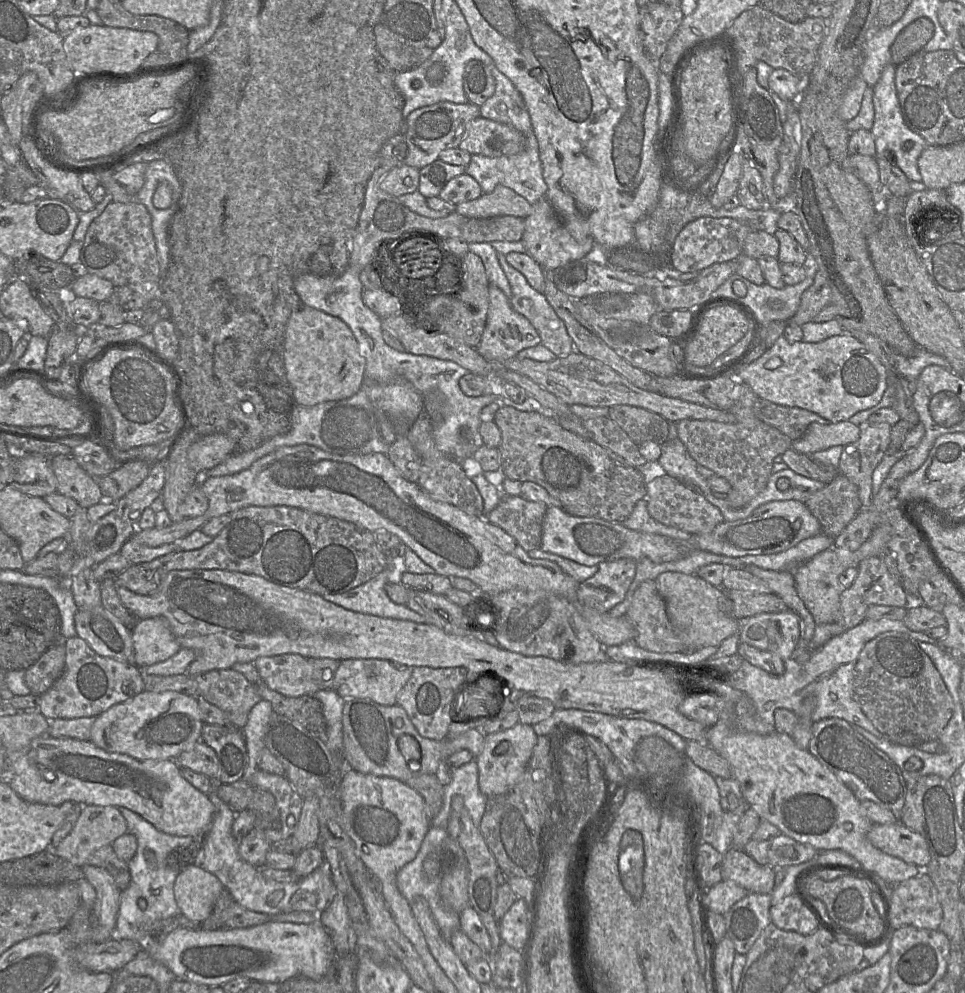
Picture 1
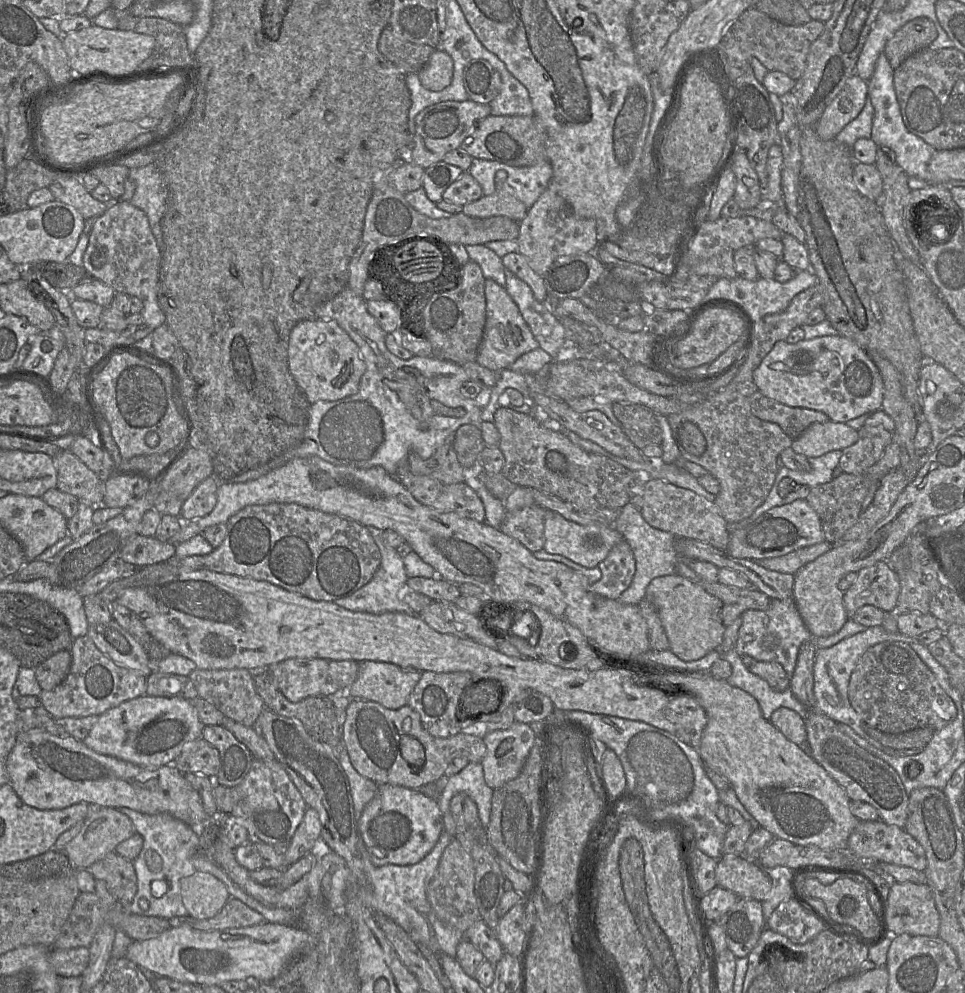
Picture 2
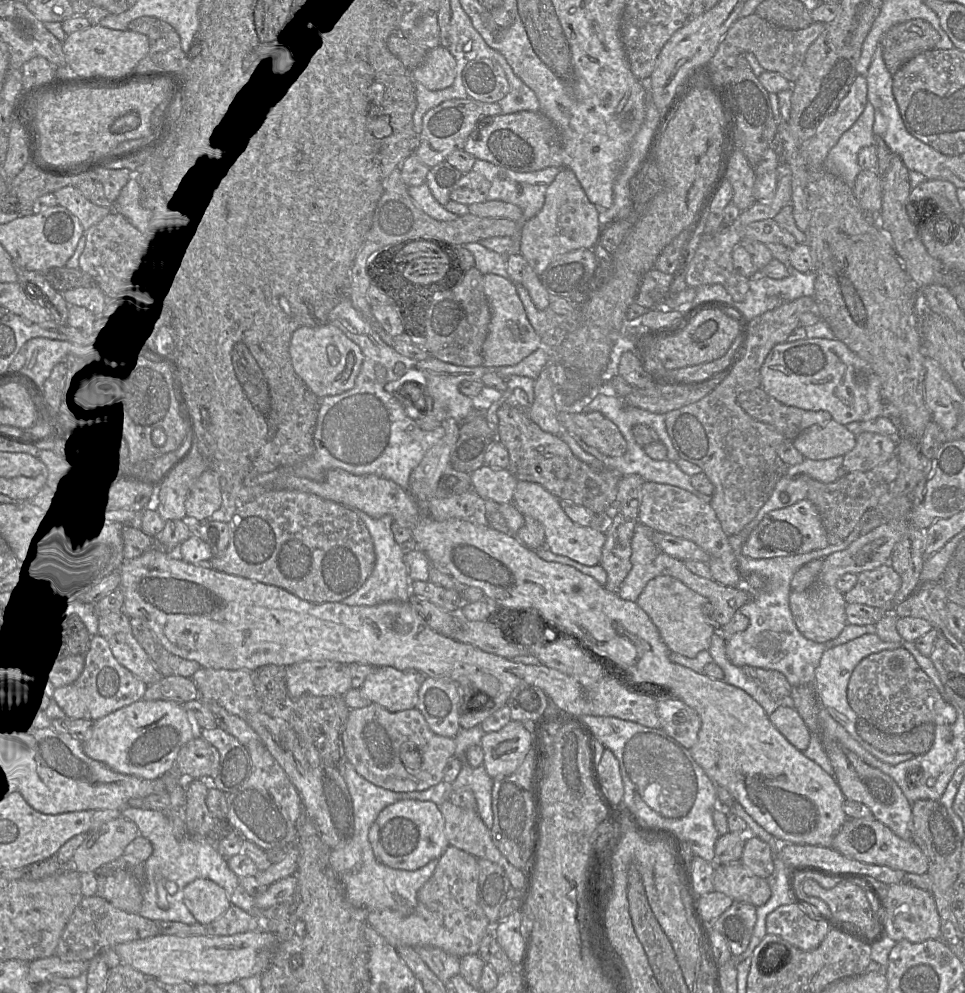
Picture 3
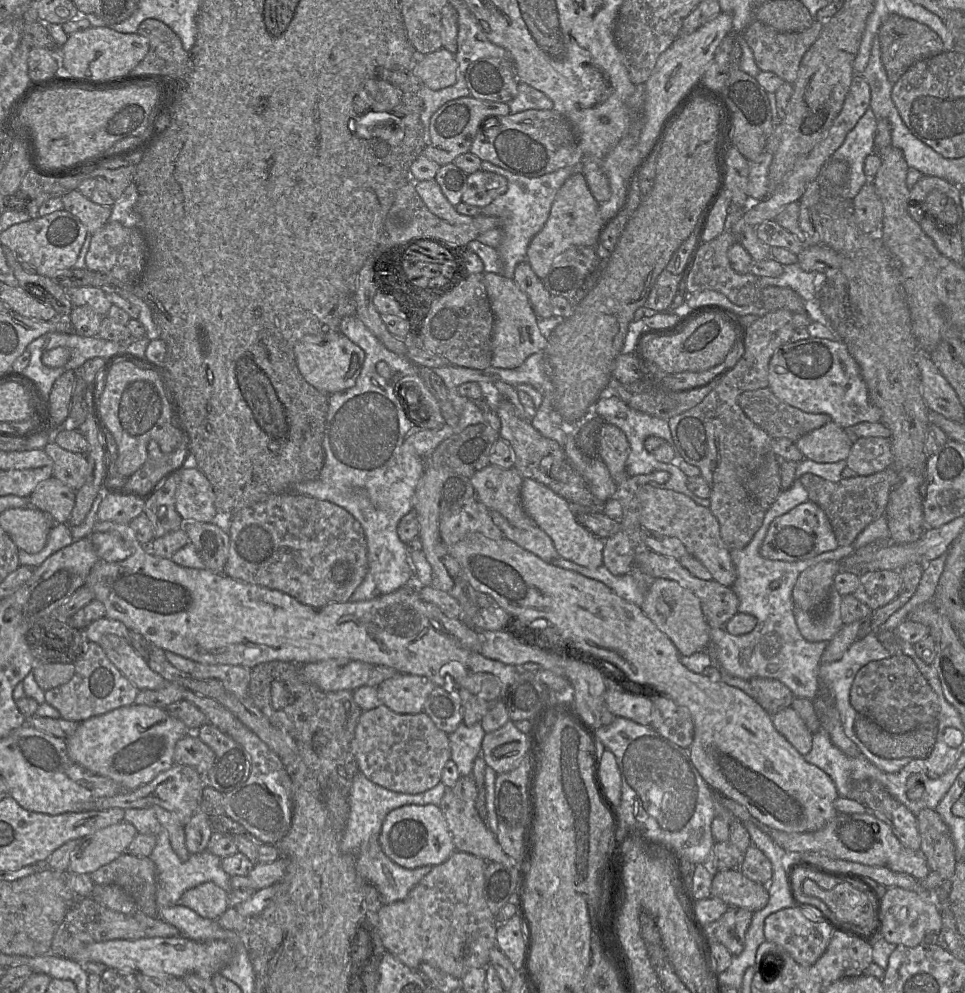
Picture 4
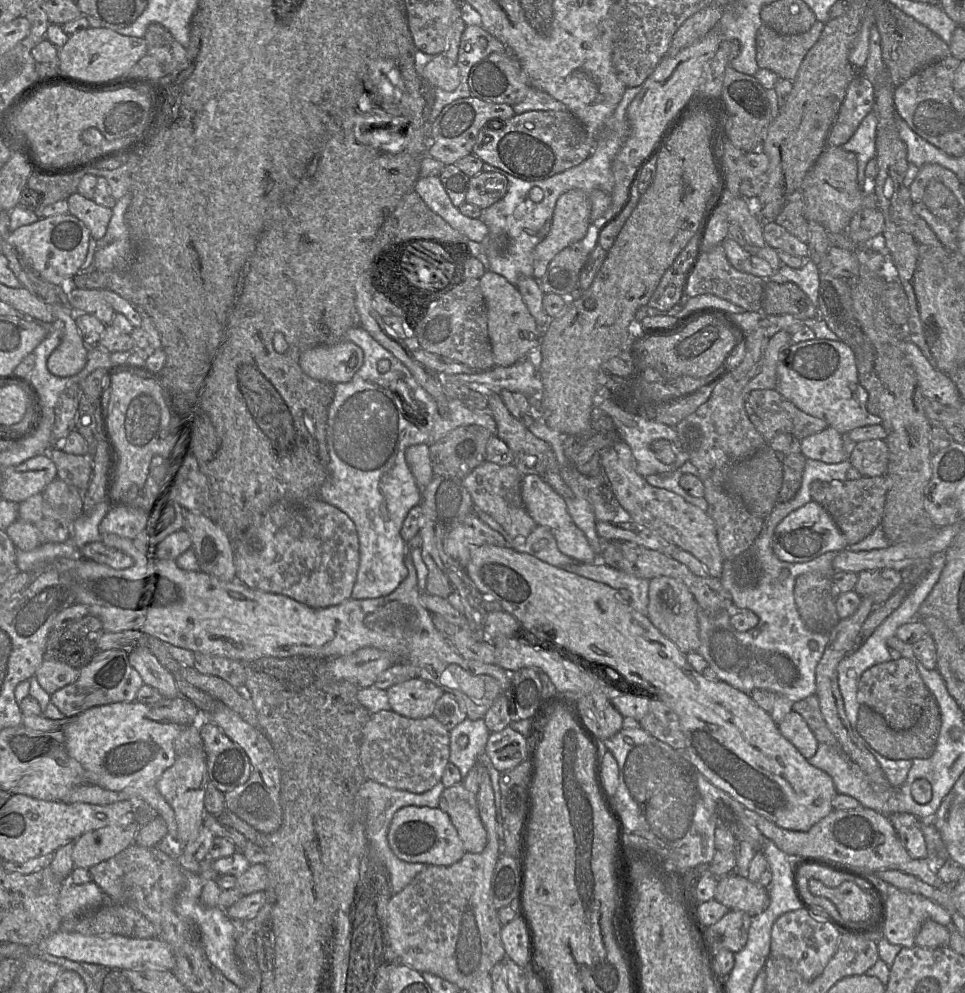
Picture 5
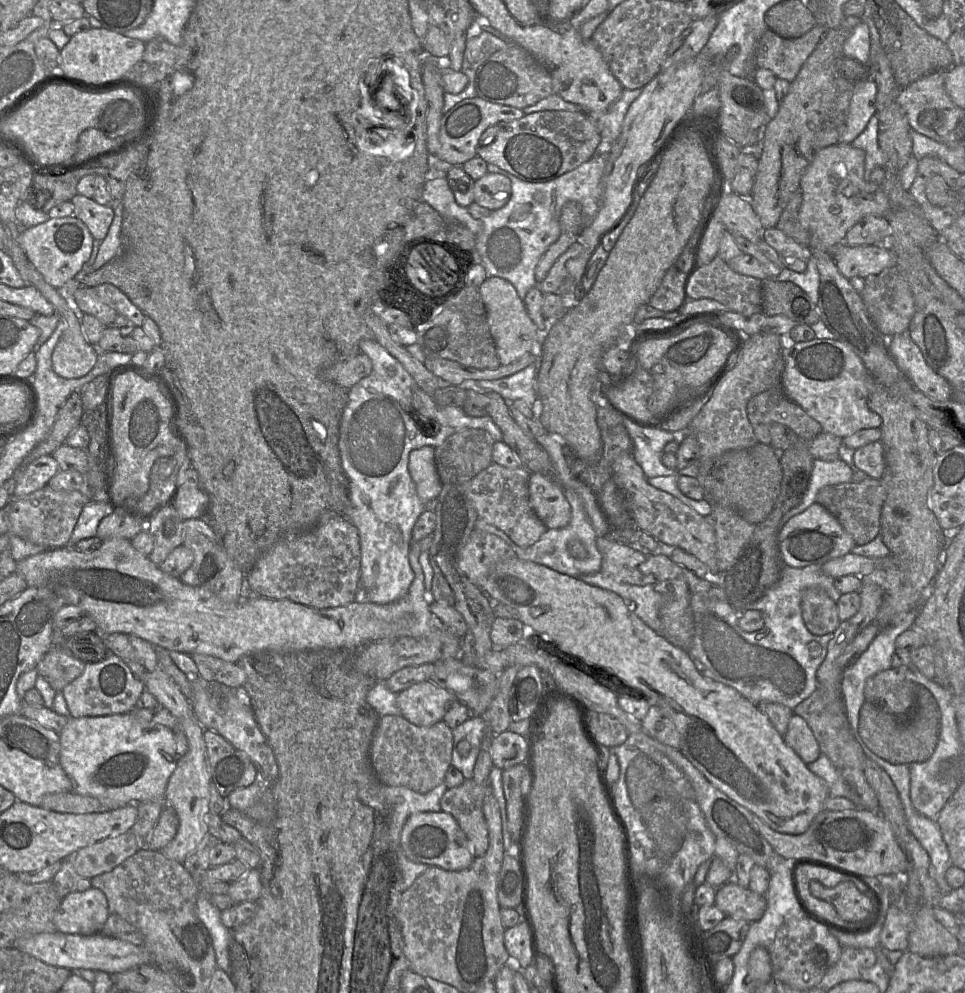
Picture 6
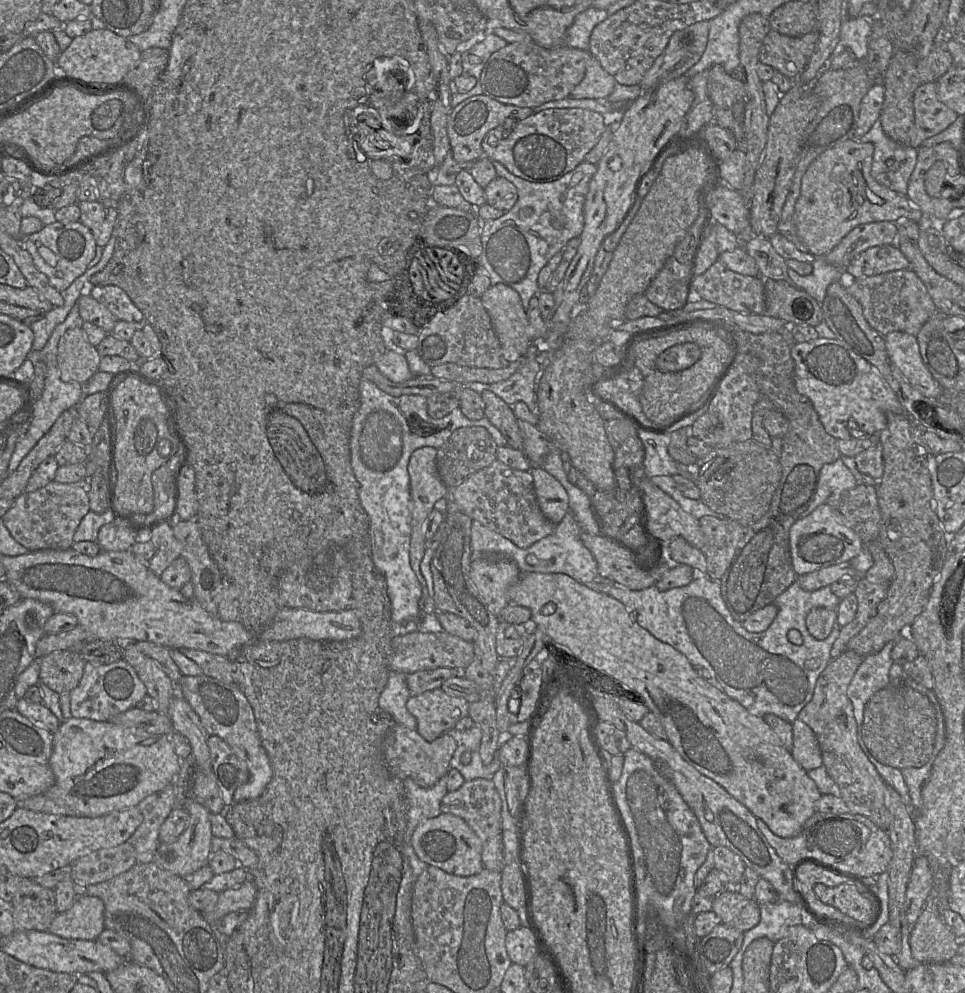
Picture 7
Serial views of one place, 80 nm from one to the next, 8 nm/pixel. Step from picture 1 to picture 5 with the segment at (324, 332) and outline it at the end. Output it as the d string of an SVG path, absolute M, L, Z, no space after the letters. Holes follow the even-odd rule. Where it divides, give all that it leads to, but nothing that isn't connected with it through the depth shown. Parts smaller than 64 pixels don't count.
M344 339L332 346L318 346L305 351L300 357L300 366L312 380L336 386L350 382L364 362L363 350L354 343Z

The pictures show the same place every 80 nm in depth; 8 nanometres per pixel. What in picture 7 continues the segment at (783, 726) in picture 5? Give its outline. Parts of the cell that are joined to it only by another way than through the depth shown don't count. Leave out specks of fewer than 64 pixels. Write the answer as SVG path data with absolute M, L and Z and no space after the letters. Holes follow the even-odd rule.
M799 718L792 723L793 746L791 754L805 770L810 771L823 765L822 752L813 730Z

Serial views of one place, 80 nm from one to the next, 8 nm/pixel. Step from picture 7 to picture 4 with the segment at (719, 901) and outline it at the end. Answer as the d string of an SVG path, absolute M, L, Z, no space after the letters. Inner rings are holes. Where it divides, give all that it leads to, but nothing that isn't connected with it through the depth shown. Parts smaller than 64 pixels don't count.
M739 868L714 871L711 897L718 898L729 907L741 907L751 912L763 909L769 900L766 885L752 881L742 874Z

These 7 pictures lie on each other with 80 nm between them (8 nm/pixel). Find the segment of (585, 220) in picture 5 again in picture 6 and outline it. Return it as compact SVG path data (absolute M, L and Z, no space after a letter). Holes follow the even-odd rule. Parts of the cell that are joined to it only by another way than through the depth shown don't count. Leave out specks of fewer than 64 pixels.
M568 201L561 210L559 219L561 235L541 257L535 268L536 283L539 284L547 276L557 258L573 244L582 230L583 211L580 203Z

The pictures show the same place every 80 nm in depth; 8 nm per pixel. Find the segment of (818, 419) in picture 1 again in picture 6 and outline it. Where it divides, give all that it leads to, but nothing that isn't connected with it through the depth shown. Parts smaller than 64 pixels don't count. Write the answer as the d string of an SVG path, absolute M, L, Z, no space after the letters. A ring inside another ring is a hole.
M772 388L753 396L747 404L747 414L760 443L770 445L770 425L781 423L799 438L811 440L823 432L821 424L791 401L782 388Z

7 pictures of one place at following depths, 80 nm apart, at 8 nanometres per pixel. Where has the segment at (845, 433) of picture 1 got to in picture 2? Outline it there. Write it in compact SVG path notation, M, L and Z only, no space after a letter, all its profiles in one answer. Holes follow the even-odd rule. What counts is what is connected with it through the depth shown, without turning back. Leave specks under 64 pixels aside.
M829 420L814 423L793 440L792 449L807 458L820 457L834 450L844 450L858 440L858 431L846 423Z

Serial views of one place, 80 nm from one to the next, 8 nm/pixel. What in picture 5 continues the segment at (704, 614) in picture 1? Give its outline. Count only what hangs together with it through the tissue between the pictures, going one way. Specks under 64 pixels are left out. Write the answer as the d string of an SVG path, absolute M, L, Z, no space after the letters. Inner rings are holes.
M661 576L649 580L647 617L651 623L685 655L700 646L697 619L698 603L688 588L679 580Z

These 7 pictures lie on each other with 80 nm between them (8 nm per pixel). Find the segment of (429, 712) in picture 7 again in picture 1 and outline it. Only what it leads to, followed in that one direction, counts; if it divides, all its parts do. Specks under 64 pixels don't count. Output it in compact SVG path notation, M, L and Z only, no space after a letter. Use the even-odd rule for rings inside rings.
M345 659L340 661L336 671L333 689L343 698L369 698L381 705L392 706L413 668L384 659Z

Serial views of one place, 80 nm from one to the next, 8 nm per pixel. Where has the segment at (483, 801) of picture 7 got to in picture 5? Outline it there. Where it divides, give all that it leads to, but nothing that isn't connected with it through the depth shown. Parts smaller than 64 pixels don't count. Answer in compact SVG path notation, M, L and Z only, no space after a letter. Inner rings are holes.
M462 784L445 788L439 808L449 815L465 851L481 853L487 844L487 833L479 816L477 794L469 792Z

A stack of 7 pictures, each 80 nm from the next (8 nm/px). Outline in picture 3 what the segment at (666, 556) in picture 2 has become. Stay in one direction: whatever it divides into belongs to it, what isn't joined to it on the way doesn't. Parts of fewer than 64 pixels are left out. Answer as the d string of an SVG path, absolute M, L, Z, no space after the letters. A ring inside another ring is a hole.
M640 522L635 527L631 540L632 569L617 593L623 600L637 602L647 583L660 575L654 564L660 553L652 540L654 532Z

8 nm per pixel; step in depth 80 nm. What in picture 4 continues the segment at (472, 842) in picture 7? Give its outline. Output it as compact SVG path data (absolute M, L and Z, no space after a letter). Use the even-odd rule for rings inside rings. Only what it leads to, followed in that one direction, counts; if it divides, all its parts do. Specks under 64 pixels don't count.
M433 804L405 805L389 812L383 822L379 842L391 860L409 869L441 864L456 850L444 815Z

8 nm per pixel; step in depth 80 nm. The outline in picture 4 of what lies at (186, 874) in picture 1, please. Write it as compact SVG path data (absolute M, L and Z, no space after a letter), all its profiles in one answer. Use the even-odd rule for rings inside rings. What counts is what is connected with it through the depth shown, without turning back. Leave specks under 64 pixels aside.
M205 882L184 892L179 904L203 918L216 920L228 909L228 892L213 882Z

